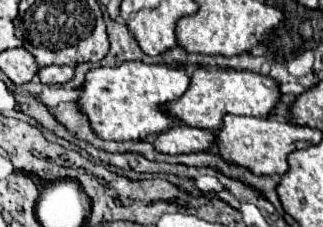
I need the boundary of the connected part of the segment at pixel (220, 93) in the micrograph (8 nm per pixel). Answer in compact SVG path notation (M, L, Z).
M197 68L191 74L189 90L183 98L169 104L169 112L177 116L181 122L203 128L203 130L219 130L223 126L225 114L239 114L239 116L269 116L279 104L279 84L269 76L259 76L255 72L241 72L241 70L205 70Z

